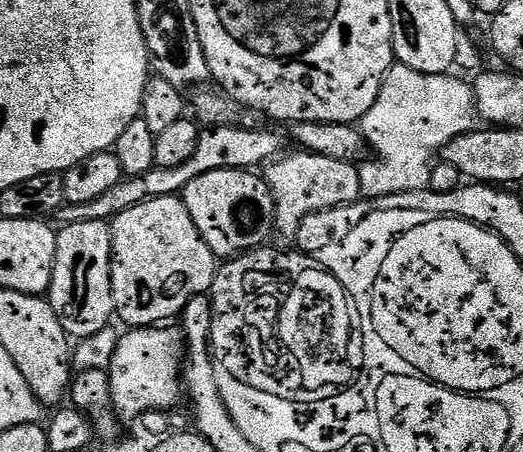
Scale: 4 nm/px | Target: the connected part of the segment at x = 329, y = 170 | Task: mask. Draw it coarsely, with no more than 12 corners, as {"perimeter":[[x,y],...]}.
{"perimeter":[[307,152],[267,167],[275,237],[361,201],[360,166]]}

